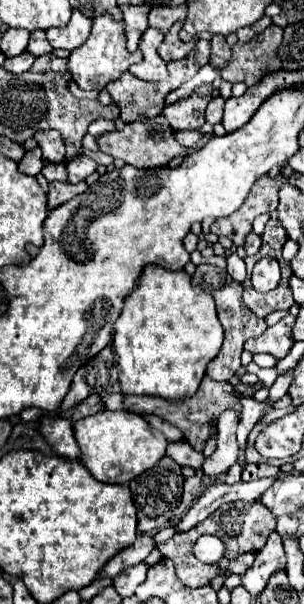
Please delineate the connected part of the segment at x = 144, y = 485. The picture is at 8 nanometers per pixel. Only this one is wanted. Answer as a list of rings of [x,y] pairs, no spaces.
[[[164,455],[158,461],[158,465],[154,465],[152,469],[144,471],[134,481],[130,481],[130,491],[132,491],[134,503],[138,507],[138,529],[142,533],[160,531],[162,527],[166,527],[172,521],[174,511],[176,511],[176,507],[180,505],[180,499],[182,499],[182,485],[184,485],[182,465],[178,465],[168,455]]]

